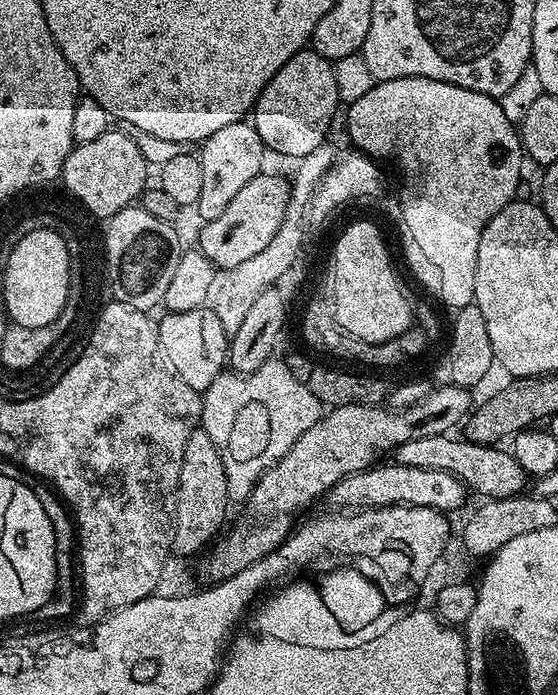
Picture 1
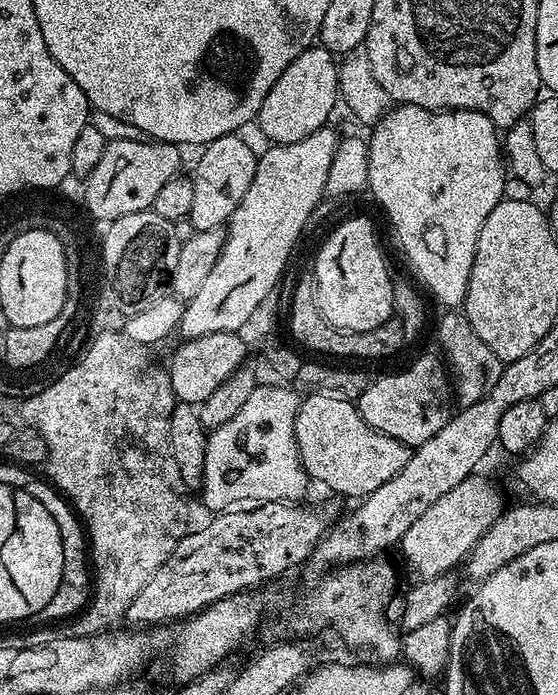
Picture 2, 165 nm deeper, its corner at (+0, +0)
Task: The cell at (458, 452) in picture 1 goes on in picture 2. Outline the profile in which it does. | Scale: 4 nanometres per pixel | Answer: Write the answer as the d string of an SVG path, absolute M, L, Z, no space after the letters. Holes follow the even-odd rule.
M314 394L313 396L304 396L300 400L300 408L296 411L294 418L294 438L298 446L300 455L300 465L308 473L313 481L325 484L332 492L337 492L340 496L356 496L363 498L378 490L382 482L390 482L402 466L413 454L413 449L409 445L398 442L398 438L390 438L390 434L382 434L374 430L362 418L359 407L351 400L342 398L326 398L323 394Z

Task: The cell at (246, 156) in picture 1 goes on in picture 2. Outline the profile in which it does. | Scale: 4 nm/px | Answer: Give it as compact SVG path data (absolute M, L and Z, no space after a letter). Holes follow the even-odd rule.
M240 134L230 136L219 136L216 140L211 140L209 144L203 145L200 157L196 160L196 169L190 172L194 182L194 202L190 205L188 220L195 231L214 230L224 228L228 219L238 210L238 202L242 202L242 197L246 195L246 190L250 190L250 182L254 182L254 170L258 159L257 149L252 149Z

